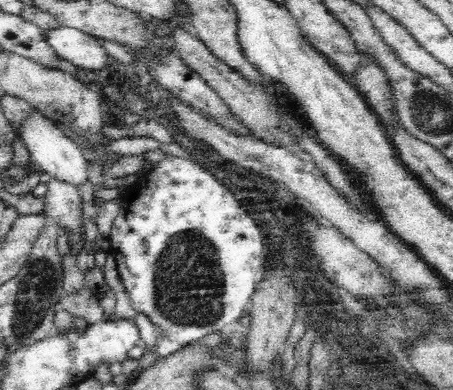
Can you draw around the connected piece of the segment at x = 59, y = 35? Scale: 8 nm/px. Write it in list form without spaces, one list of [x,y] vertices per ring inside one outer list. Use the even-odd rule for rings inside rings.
[[[56,25],[42,30],[42,37],[50,45],[56,57],[68,60],[84,69],[98,69],[107,64],[107,52],[95,42],[94,37],[81,29]]]

